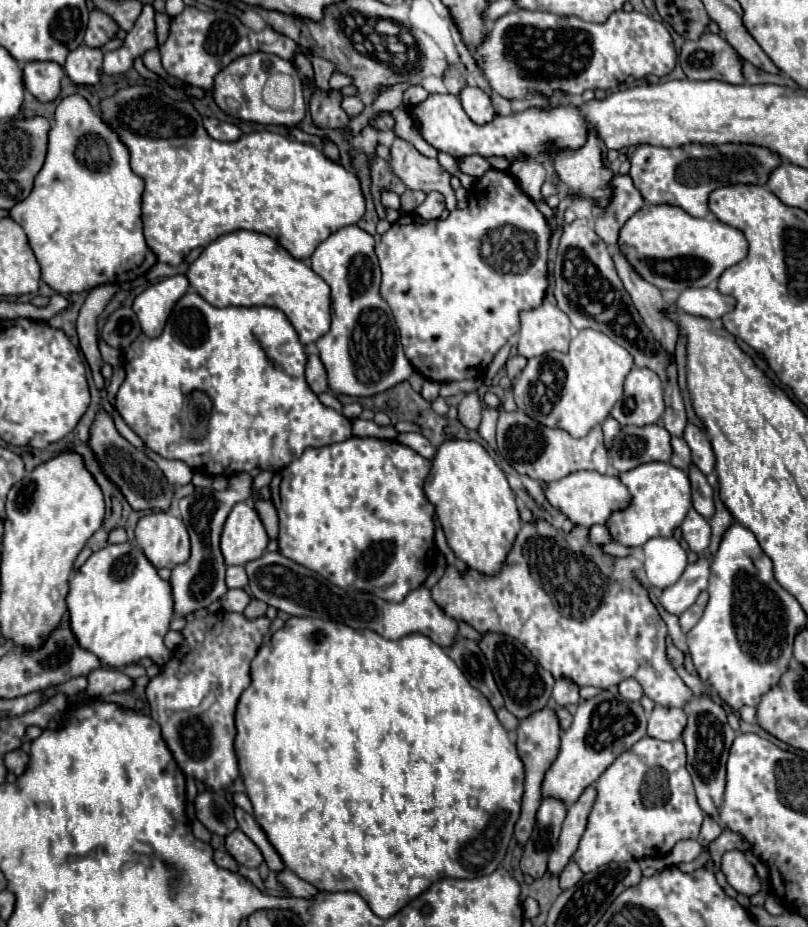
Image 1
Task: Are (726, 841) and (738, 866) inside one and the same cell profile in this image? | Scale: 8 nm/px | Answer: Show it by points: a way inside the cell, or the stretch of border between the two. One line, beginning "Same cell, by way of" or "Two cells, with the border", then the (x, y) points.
Two cells, with the border (720, 869), (720, 864), (722, 863), (722, 856), (726, 852), (729, 852), (730, 850), (741, 850), (744, 853)

